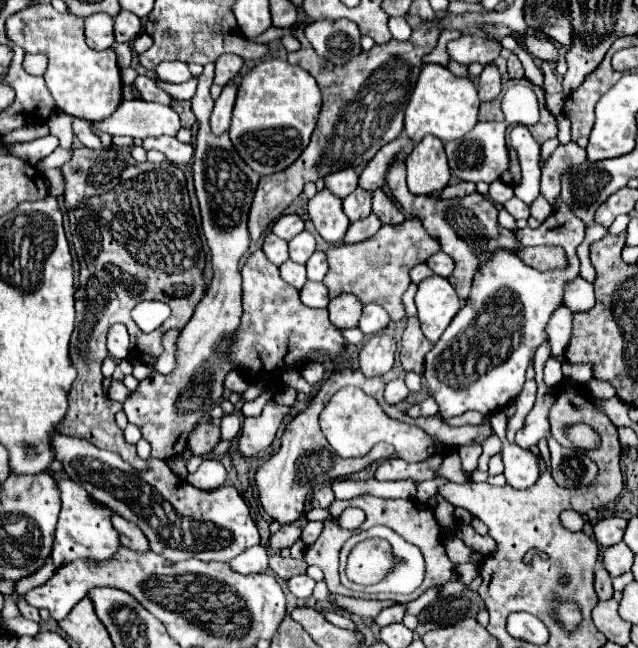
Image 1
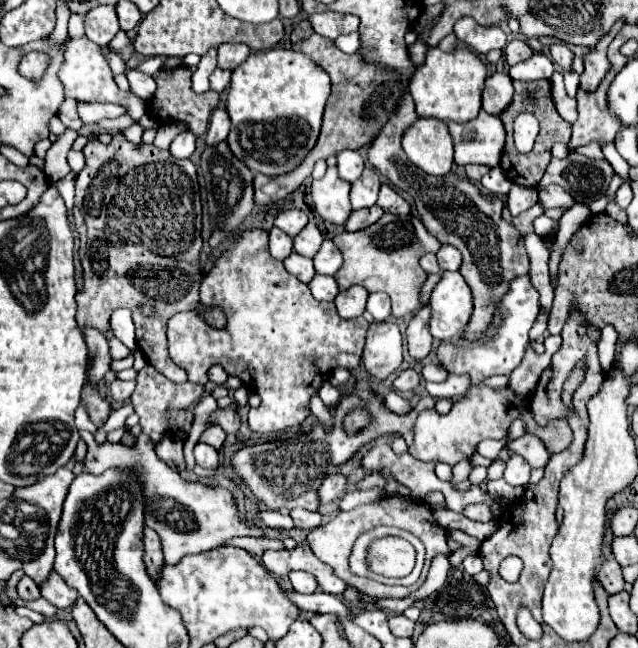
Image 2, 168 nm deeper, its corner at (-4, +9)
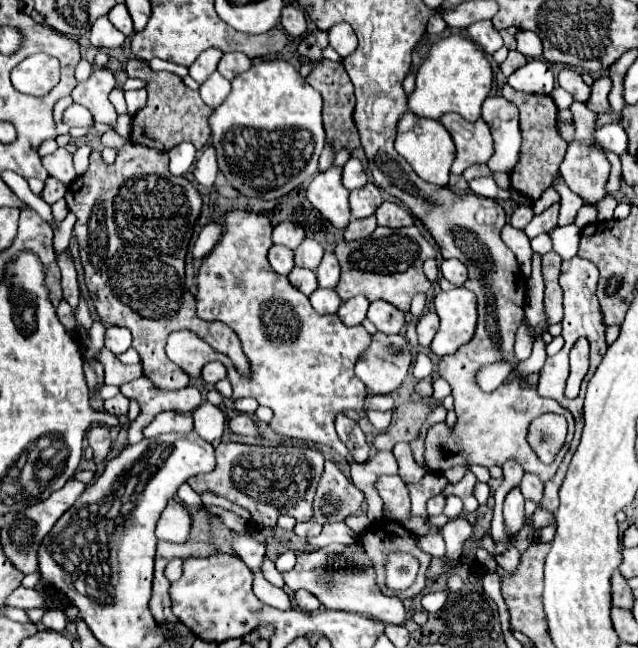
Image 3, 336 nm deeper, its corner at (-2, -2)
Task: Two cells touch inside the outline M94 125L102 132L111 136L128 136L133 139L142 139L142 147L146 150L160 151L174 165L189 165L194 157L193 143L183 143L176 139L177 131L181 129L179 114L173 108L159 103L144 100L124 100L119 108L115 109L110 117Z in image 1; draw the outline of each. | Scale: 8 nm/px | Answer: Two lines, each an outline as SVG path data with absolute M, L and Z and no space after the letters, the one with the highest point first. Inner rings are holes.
M124 100L110 117L94 125L111 136L133 139L175 137L181 129L179 114L173 108L144 100Z
M161 136L143 140L142 147L146 150L160 151L174 165L189 165L194 157L193 143L183 143L176 137Z

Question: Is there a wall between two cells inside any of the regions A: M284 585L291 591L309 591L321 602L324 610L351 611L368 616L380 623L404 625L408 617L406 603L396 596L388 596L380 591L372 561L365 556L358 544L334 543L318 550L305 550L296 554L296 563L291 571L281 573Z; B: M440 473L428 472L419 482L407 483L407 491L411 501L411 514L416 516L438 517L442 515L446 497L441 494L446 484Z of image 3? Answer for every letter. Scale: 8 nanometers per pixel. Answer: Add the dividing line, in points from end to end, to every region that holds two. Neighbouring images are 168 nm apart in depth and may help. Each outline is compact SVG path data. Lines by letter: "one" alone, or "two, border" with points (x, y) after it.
A: one
B: two, border (440, 493), (435, 494), (426, 502), (425, 510), (427, 515)

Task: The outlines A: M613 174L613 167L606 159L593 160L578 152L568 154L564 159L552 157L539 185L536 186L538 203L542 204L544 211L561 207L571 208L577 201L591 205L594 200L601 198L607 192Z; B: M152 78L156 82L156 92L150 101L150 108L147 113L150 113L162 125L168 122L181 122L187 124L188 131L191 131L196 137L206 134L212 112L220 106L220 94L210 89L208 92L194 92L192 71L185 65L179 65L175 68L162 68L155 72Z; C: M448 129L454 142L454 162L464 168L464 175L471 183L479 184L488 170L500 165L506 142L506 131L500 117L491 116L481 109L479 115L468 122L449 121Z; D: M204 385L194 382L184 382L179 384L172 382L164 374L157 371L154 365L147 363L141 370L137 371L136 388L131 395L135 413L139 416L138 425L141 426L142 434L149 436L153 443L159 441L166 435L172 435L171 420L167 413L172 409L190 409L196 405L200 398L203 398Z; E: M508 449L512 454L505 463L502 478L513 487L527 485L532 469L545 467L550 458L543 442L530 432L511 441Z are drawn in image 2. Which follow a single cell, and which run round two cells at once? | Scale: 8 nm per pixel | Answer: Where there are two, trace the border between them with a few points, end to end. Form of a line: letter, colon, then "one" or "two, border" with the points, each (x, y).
A: two, border (538, 191), (549, 184), (558, 184), (576, 201)
B: one
C: two, border (463, 167), (469, 163), (474, 163), (486, 164), (490, 168)
D: one
E: two, border (512, 453), (515, 452), (520, 455), (531, 469)

